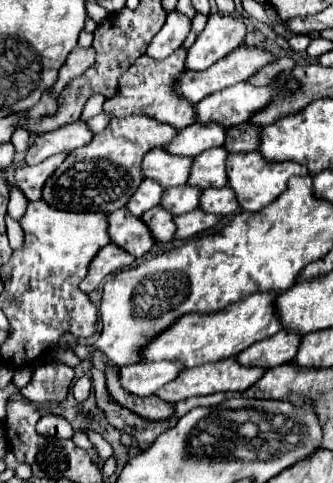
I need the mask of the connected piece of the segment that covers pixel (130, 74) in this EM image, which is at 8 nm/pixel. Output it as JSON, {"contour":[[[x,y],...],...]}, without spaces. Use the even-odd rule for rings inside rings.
{"contour":[[[178,48],[174,54],[170,54],[164,60],[154,60],[154,58],[148,58],[146,54],[140,56],[124,72],[124,76],[120,80],[118,96],[104,102],[104,114],[108,114],[110,118],[114,118],[114,116],[126,118],[126,116],[134,116],[134,114],[144,114],[144,116],[156,118],[158,122],[170,124],[176,130],[182,130],[182,128],[194,124],[194,106],[190,102],[182,100],[182,96],[178,98],[174,92],[174,78],[186,70],[184,60],[186,60],[184,48]]]}

